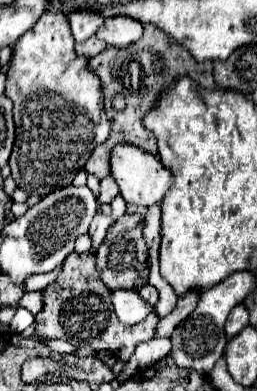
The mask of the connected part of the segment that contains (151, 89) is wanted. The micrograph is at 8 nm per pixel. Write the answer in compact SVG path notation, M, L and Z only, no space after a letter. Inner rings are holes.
M146 25L144 27L144 35L140 41L132 43L130 47L124 49L116 49L116 47L108 47L102 53L98 53L96 57L92 57L90 61L90 69L100 77L102 81L102 91L104 91L104 109L110 121L110 137L98 145L88 163L86 163L86 173L96 175L98 179L106 177L110 173L108 169L108 155L110 149L122 141L140 145L144 151L158 155L156 149L156 137L154 133L150 133L144 125L142 125L142 117L144 113L156 103L156 99L162 93L162 87L166 87L168 81L172 81L174 77L180 75L190 75L194 81L198 81L202 87L206 89L214 89L214 77L212 77L212 63L198 63L188 49L184 49L182 45L174 43L166 33L162 33L160 29L156 29L154 25ZM152 57L164 57L164 73L156 73L156 69L152 69Z

